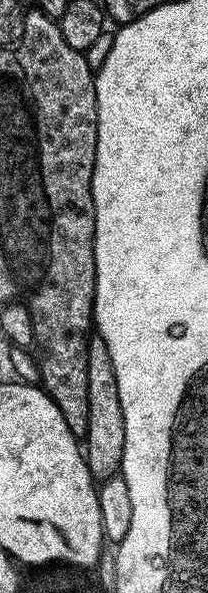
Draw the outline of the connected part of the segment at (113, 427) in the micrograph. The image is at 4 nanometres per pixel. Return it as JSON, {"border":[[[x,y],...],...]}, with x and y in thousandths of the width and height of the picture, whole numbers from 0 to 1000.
{"border":[[[481,568],[428,573],[418,589],[418,676],[438,681],[423,723],[399,737],[399,762],[452,809],[510,811],[572,801],[591,764],[601,762],[601,712],[591,710],[591,683],[572,676],[572,642],[553,636],[553,616],[534,609],[534,595]]]}

